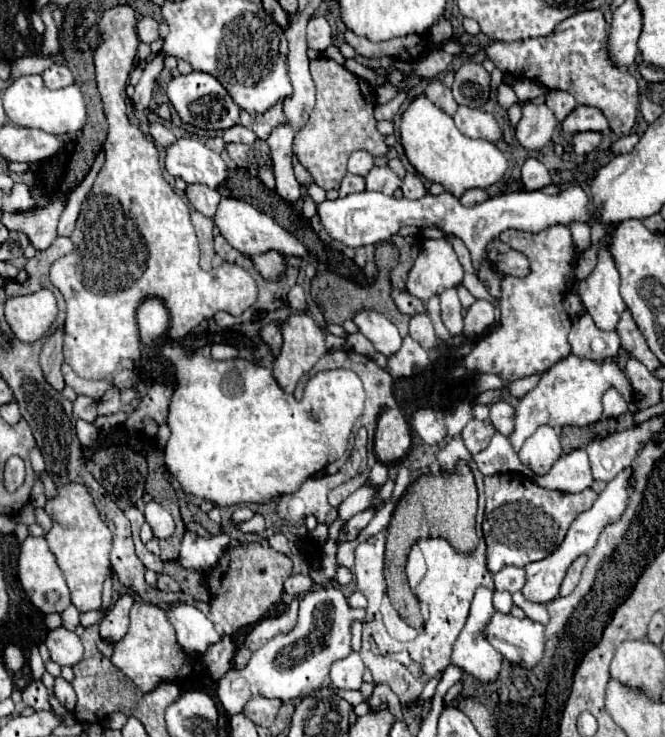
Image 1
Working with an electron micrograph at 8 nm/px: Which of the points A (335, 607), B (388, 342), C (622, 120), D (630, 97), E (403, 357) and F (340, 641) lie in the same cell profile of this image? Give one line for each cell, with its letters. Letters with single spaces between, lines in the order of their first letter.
A F
B
C D
E

